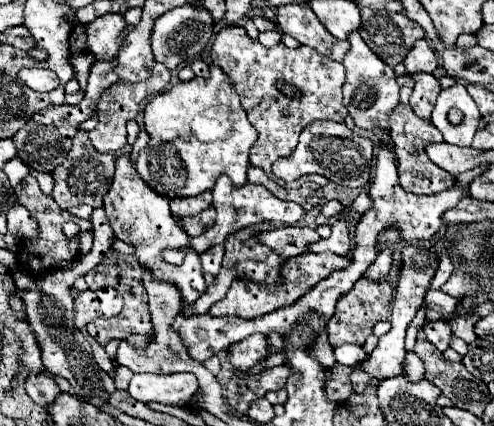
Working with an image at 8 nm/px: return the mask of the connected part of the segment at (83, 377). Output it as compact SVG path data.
M102 208L92 212L92 230L94 230L94 246L88 254L80 254L76 264L72 268L66 270L58 270L56 274L48 274L48 276L36 276L38 288L40 290L26 290L22 292L22 300L26 304L26 312L28 312L28 322L38 338L38 344L42 348L42 362L44 368L54 374L54 376L62 376L66 378L74 392L94 404L94 406L104 406L110 398L110 394L116 390L114 386L114 378L110 374L106 374L104 370L98 370L92 352L90 352L90 344L86 342L86 338L72 326L72 318L74 318L74 300L70 296L70 286L72 282L76 282L76 278L80 278L90 272L90 268L94 268L104 254L110 250L110 240L114 238L114 232L106 220L106 214Z

